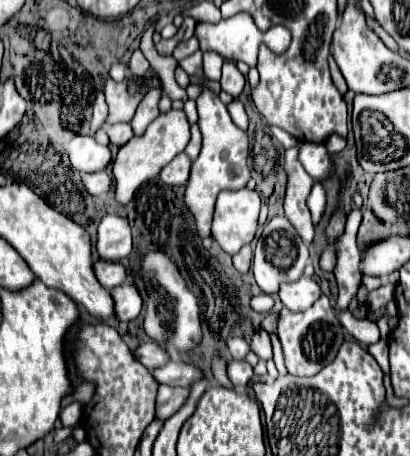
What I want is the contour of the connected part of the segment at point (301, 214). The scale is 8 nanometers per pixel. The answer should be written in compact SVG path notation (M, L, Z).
M298 141L296 146L286 149L284 153L284 168L288 171L288 189L284 199L284 213L288 221L298 229L298 235L310 243L314 237L314 223L310 209L306 205L306 199L312 191L314 179L304 171L302 163L298 160L299 147L302 144Z

